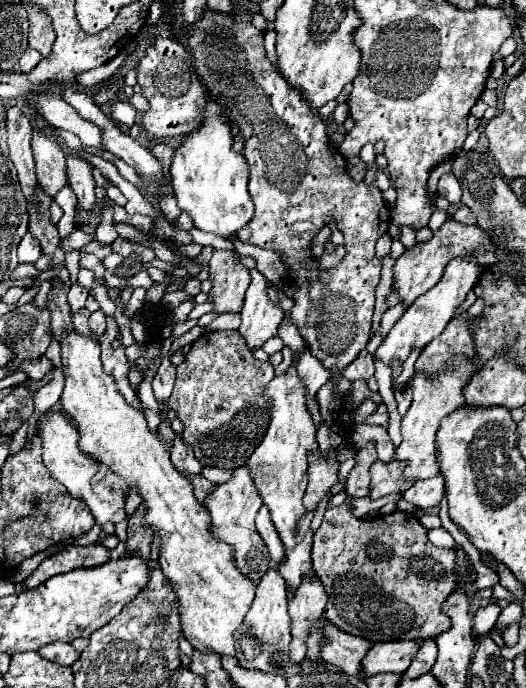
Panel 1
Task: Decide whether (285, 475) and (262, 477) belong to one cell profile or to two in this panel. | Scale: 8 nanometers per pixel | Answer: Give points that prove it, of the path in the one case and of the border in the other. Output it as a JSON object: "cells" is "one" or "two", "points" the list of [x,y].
{"cells":"one","points":[[272,472]]}

